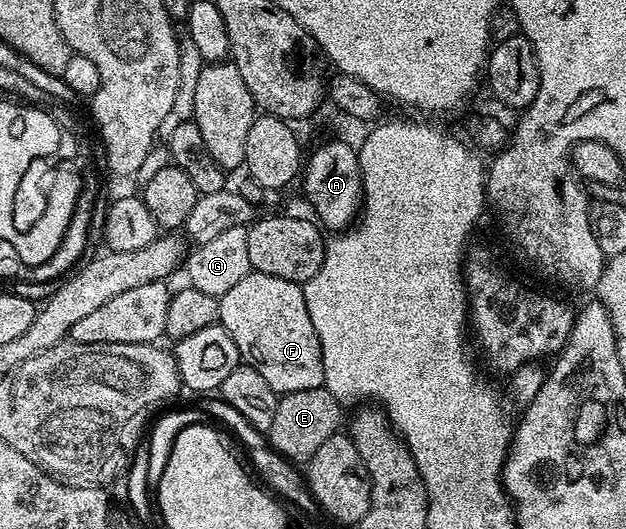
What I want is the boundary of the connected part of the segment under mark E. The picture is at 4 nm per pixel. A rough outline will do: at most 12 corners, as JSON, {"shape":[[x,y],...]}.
{"shape":[[326,387],[279,395],[268,444],[305,465],[343,427]]}

